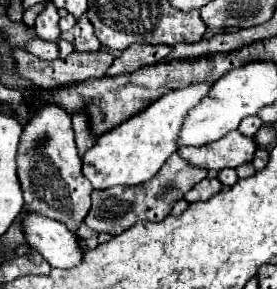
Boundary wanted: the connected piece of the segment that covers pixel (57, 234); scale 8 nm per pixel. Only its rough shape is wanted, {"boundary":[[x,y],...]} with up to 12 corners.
{"boundary":[[26,210],[28,246],[52,268],[74,268],[84,250],[62,222]]}

